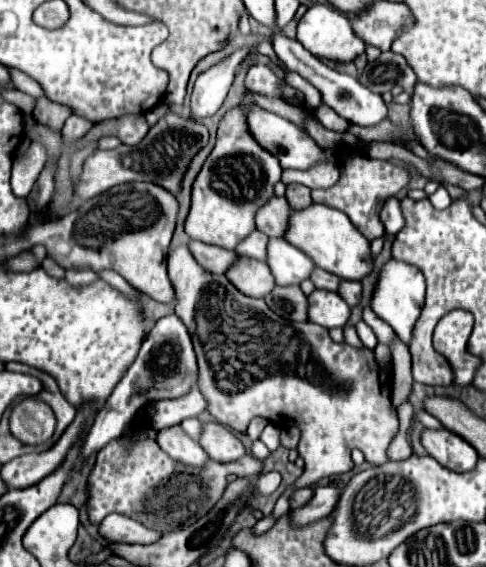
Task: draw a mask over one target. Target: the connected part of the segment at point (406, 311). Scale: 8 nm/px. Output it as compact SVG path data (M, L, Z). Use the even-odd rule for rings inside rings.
M390 260L384 264L376 290L374 290L372 310L394 328L394 332L406 346L410 346L410 342L412 342L412 332L414 332L416 320L420 318L420 312L424 306L424 294L426 294L426 284L424 284L424 276L418 268L414 268L406 262L398 262L398 260Z

